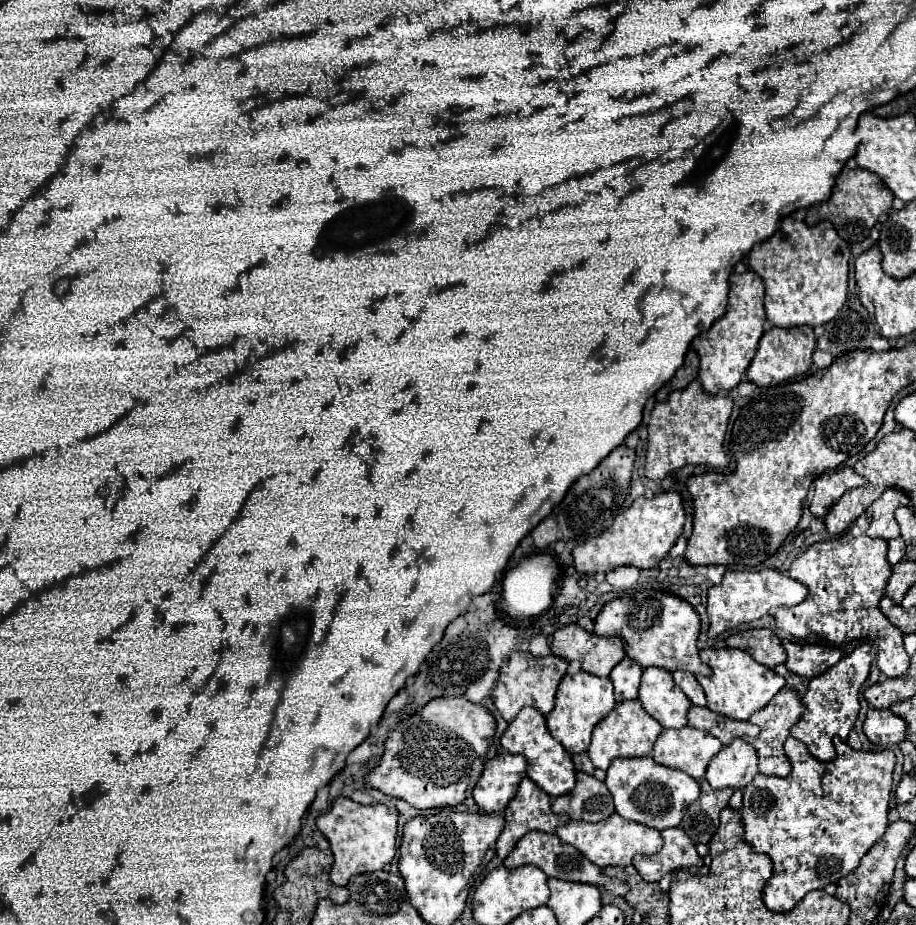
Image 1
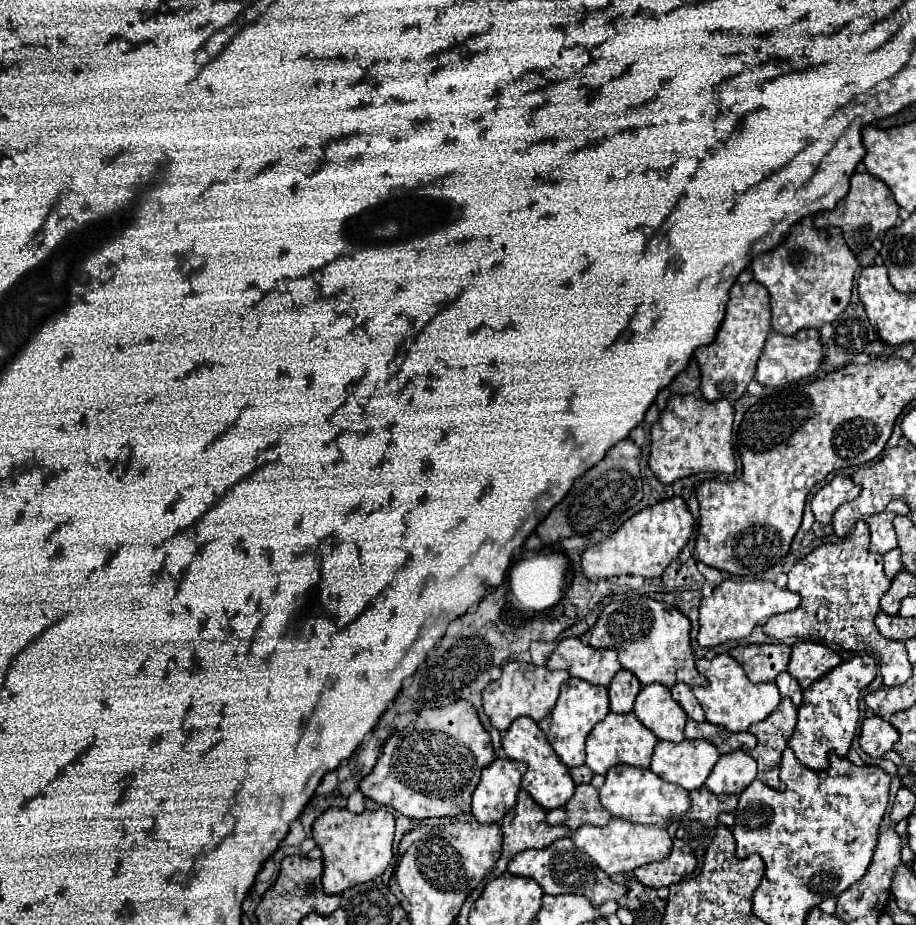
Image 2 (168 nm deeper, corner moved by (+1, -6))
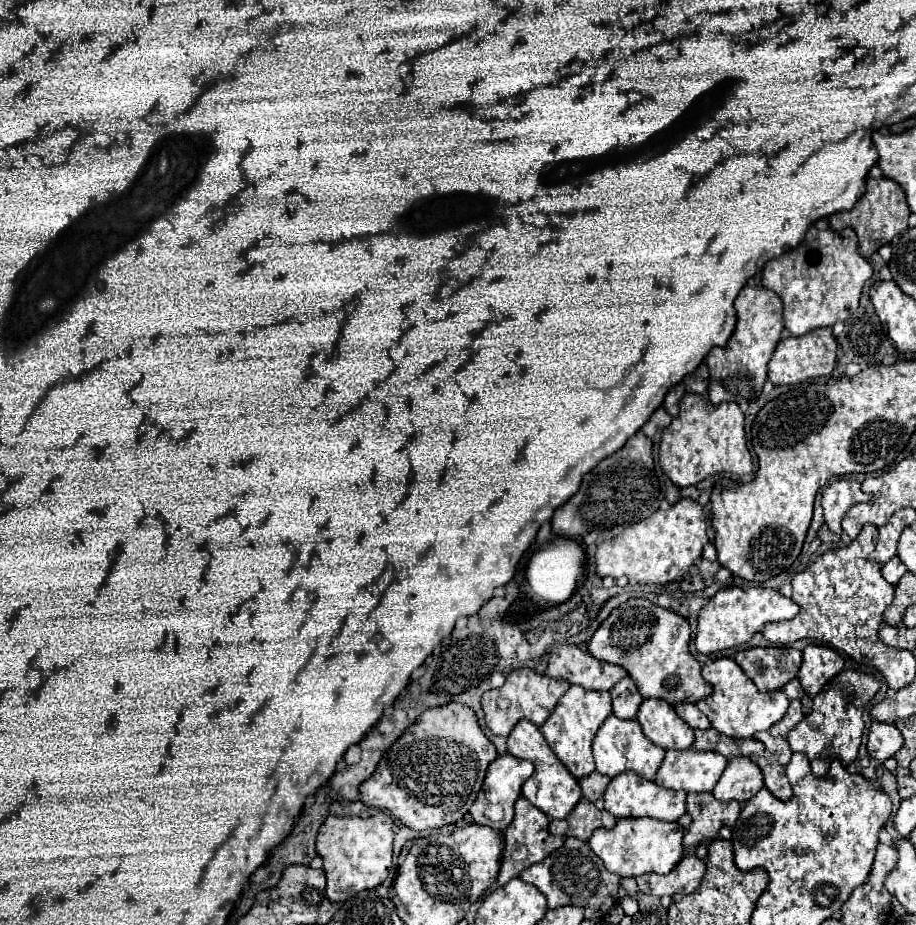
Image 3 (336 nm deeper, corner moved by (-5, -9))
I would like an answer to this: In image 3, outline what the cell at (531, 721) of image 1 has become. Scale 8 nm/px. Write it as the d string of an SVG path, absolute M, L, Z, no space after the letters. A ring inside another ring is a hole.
M529 720L517 722L507 738L507 748L513 756L525 758L525 760L533 762L533 766L535 766L533 776L523 784L523 796L549 818L557 818L557 820L565 818L575 808L575 804L581 800L581 788L579 788L577 780L569 774L569 770L553 754L553 750L547 746L541 730L535 724L531 724Z

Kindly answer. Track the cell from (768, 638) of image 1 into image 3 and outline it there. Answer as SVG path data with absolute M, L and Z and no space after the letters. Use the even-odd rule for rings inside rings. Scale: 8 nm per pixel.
M787 646L745 648L735 654L735 662L761 692L773 692L797 676L801 652Z

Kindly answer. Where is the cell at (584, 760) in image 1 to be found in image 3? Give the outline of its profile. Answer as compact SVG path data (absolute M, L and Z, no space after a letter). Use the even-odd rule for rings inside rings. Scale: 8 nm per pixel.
M593 772L593 774L585 776L585 778L581 778L581 780L579 780L579 786L581 786L583 796L585 796L587 800L597 802L597 800L603 796L609 780L611 780L609 776L603 776L603 774L599 774L599 772Z

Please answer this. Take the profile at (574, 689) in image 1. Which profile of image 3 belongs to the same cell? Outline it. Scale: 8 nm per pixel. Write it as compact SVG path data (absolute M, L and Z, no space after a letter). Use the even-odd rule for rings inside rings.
M571 686L563 698L559 698L555 710L547 718L547 722L541 726L541 732L549 744L549 748L555 752L555 756L567 766L567 770L579 780L595 770L593 754L591 754L591 742L593 734L601 728L605 718L611 714L611 696L609 692L595 692L585 690L581 686Z

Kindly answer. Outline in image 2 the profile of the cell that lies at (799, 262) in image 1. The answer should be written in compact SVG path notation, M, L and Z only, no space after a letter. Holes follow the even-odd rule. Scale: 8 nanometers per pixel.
M797 223L779 247L757 255L751 269L755 281L765 285L771 295L773 329L783 335L793 335L799 329L821 329L845 311L851 299L857 265L859 263L849 251L839 227L819 231L805 229Z

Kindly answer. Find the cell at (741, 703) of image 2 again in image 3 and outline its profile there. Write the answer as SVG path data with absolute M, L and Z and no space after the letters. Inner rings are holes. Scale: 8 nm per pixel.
M717 658L711 664L703 666L701 670L703 678L713 686L711 696L697 702L697 708L709 718L711 726L735 740L751 738L755 732L771 728L775 722L783 718L783 714L789 708L789 700L783 690L775 692L759 692L757 686L743 674L743 670L737 666L733 658Z

